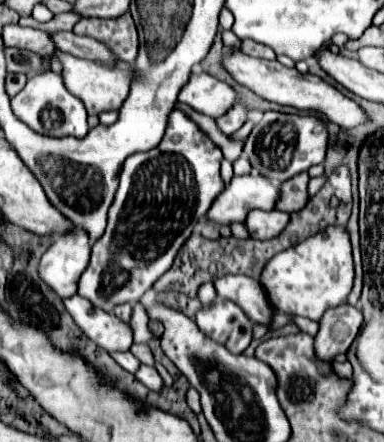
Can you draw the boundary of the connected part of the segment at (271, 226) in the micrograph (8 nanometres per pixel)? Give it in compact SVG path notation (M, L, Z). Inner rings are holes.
M251 209L249 217L245 219L245 227L253 239L271 239L277 237L289 221L289 213L273 209L273 211L261 211Z

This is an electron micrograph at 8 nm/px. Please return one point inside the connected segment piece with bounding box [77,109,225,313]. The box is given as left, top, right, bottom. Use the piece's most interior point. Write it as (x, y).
(162, 194)

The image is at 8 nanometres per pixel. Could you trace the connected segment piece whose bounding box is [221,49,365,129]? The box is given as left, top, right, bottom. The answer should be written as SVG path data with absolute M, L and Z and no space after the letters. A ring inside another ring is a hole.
M235 49L235 51L223 51L223 59L221 59L221 67L243 87L251 89L255 95L279 103L279 105L291 105L295 109L313 109L323 113L329 121L337 123L343 129L351 129L359 123L365 121L365 113L361 111L361 107L347 99L343 93L339 93L335 87L331 87L329 83L325 83L321 77L311 75L311 73L299 73L297 69L287 69L283 67L279 61L265 61L265 59L255 59L245 55L243 51Z

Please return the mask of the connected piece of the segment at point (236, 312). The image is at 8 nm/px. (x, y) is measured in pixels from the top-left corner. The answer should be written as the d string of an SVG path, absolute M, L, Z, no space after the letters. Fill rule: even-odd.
M217 297L213 305L203 307L195 315L195 323L207 337L225 345L231 353L243 353L251 343L253 323L233 301Z

